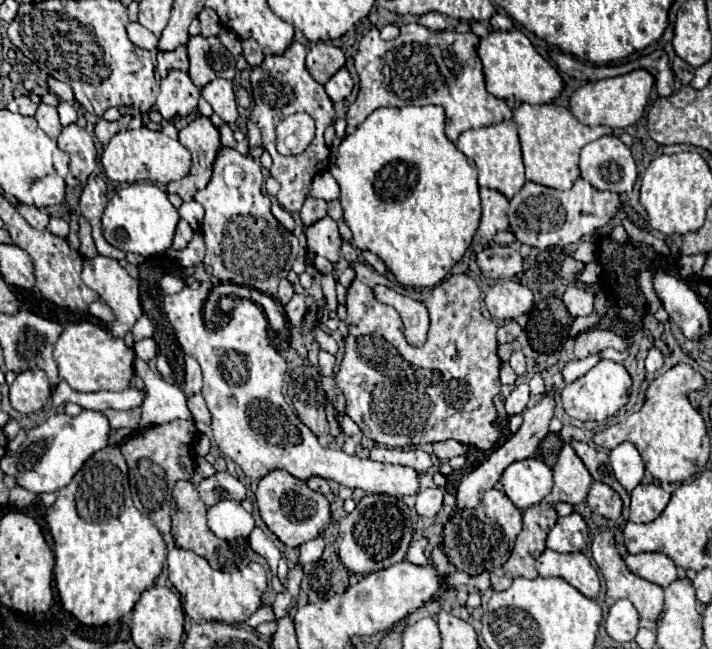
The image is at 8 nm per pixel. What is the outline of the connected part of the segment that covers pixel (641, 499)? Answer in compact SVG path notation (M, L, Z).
M640 484L632 490L632 506L630 520L632 522L654 522L666 504L670 502L671 494L662 490L658 484Z

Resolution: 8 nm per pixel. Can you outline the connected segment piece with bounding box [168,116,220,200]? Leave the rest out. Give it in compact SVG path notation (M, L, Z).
M198 116L180 130L180 142L192 152L192 170L182 180L170 182L168 192L178 194L182 200L192 200L194 194L210 182L212 162L220 150L220 134L210 118Z

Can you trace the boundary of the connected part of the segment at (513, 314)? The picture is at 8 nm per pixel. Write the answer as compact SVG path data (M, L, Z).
M514 280L496 282L488 290L484 302L492 318L498 320L514 320L518 316L529 313L534 307L532 292Z

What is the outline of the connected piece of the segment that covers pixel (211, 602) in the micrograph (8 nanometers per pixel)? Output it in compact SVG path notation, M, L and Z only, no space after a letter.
M164 536L166 546L168 546L168 572L170 572L170 582L172 586L180 592L182 606L186 616L192 620L216 620L216 622L226 622L226 624L240 624L246 618L250 618L258 606L260 606L260 596L266 590L266 570L252 562L235 572L228 573L223 570L214 570L206 562L206 558L182 550L174 544L172 536Z

